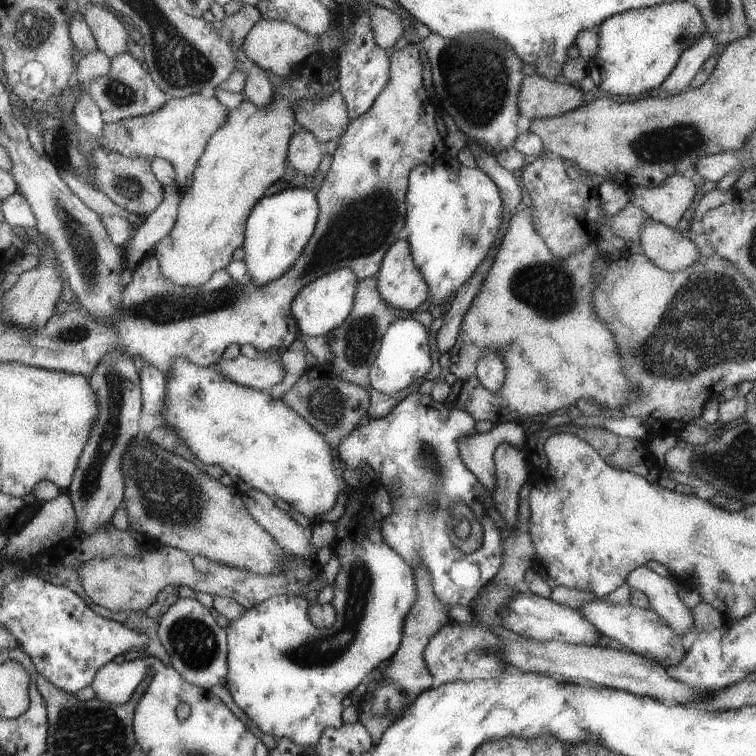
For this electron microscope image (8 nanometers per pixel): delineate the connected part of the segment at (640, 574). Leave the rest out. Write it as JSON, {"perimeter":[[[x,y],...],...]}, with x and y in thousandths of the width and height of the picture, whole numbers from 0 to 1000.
{"perimeter":[[[849,747],[832,761],[829,771],[854,786],[870,815],[893,835],[905,839],[917,831],[917,810],[897,788],[899,779],[888,766]]]}

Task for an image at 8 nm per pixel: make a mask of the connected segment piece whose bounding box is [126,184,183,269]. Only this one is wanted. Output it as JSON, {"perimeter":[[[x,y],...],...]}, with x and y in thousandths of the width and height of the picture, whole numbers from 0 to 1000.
{"perimeter":[[[230,243],[218,250],[218,265],[194,284],[190,296],[180,299],[180,308],[171,317],[172,325],[167,337],[167,352],[175,356],[201,335],[202,325],[221,311],[234,290],[234,275],[242,253]]]}

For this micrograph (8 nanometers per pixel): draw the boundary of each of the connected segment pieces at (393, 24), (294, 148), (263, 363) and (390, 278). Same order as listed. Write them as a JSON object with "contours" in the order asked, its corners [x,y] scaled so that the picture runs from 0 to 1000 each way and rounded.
{"contours":[[[[492,7],[488,11],[488,22],[499,57],[507,65],[521,61],[534,42],[534,32],[529,21],[519,19],[519,13],[511,13],[511,9]]],[[[397,171],[384,184],[382,213],[384,220],[405,233],[415,230],[426,214],[426,198],[419,181],[407,171]]],[[[356,466],[329,475],[317,468],[310,476],[291,474],[286,484],[307,505],[357,520],[358,513],[370,508],[377,497],[376,484],[366,472],[370,470]]],[[[526,316],[499,360],[499,377],[509,399],[545,413],[566,394],[566,377],[546,344],[540,316]]]]}

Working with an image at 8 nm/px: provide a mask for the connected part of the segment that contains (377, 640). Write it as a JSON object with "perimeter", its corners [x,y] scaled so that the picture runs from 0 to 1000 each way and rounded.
{"perimeter":[[[478,677],[471,679],[455,679],[447,688],[443,689],[443,714],[440,724],[443,725],[443,733],[448,741],[448,755],[442,770],[442,786],[437,798],[440,799],[446,810],[446,819],[442,821],[439,829],[434,829],[431,836],[426,836],[426,844],[429,847],[402,847],[402,839],[394,841],[394,792],[396,788],[385,790],[381,787],[362,787],[349,796],[327,806],[327,808],[315,819],[304,821],[304,828],[298,833],[300,836],[300,893],[296,897],[296,906],[304,914],[307,923],[312,931],[323,939],[329,950],[339,956],[344,966],[352,971],[358,971],[362,975],[381,975],[396,985],[417,985],[426,971],[429,963],[434,960],[442,960],[442,963],[450,963],[455,955],[452,955],[452,939],[455,934],[450,931],[463,915],[466,910],[471,910],[474,905],[481,902],[481,894],[491,892],[492,886],[497,881],[503,881],[505,876],[511,876],[513,870],[521,868],[521,862],[530,854],[529,844],[532,844],[534,825],[534,817],[537,812],[546,804],[546,799],[552,796],[552,766],[548,751],[545,751],[541,742],[536,739],[525,729],[520,726],[515,718],[509,714],[509,710],[504,705],[504,690],[496,688],[496,692],[471,693],[480,687]]]}

